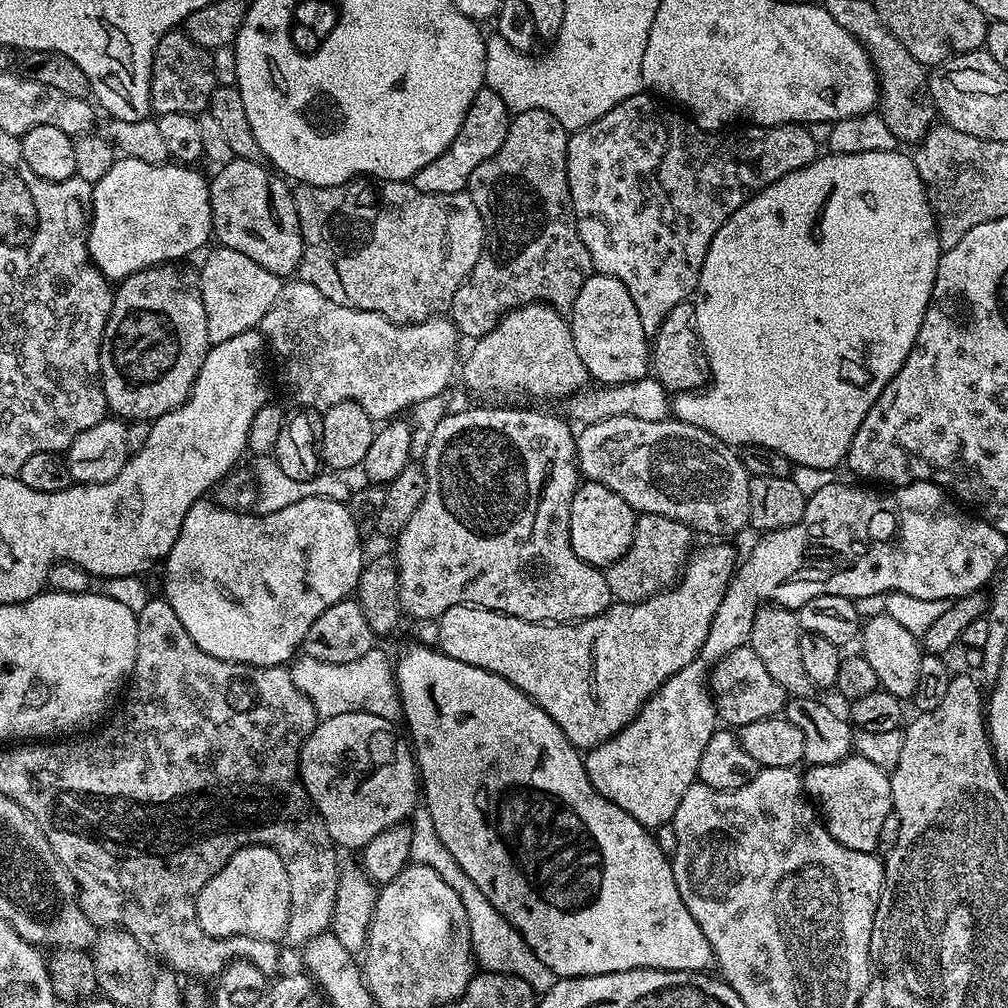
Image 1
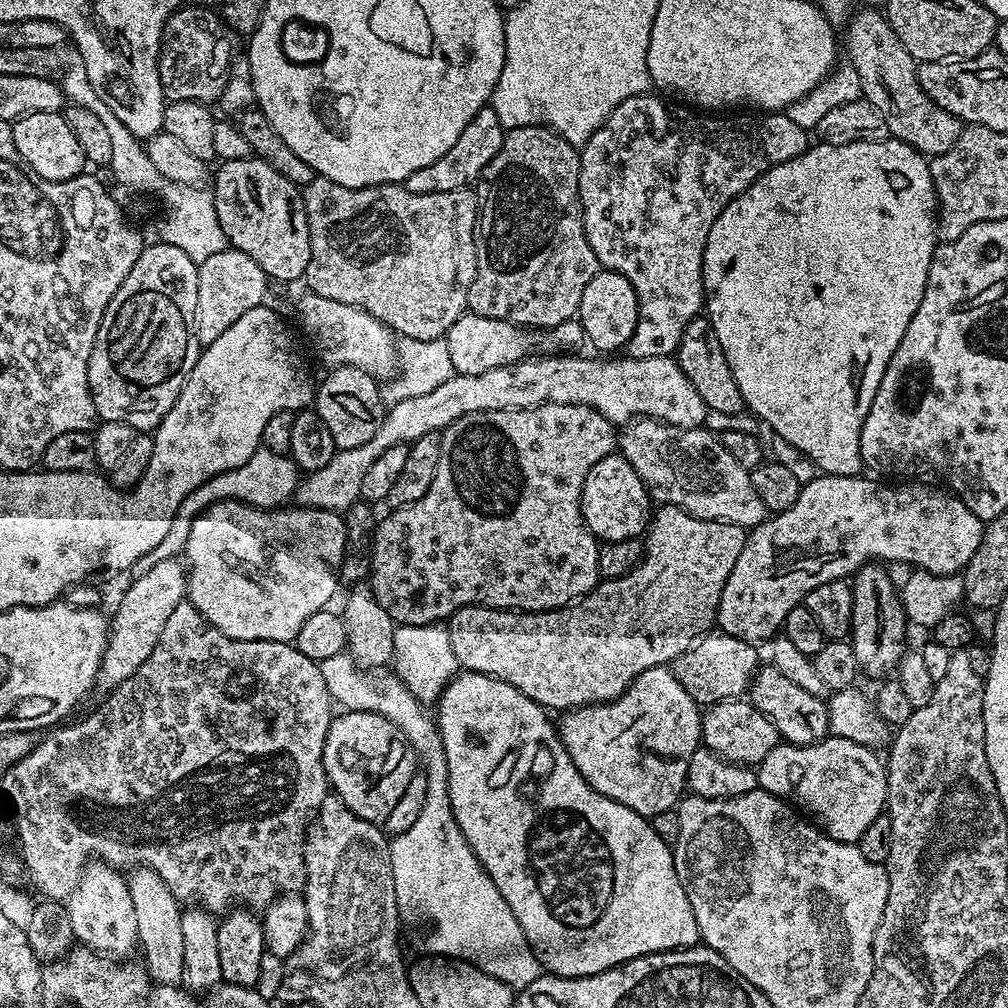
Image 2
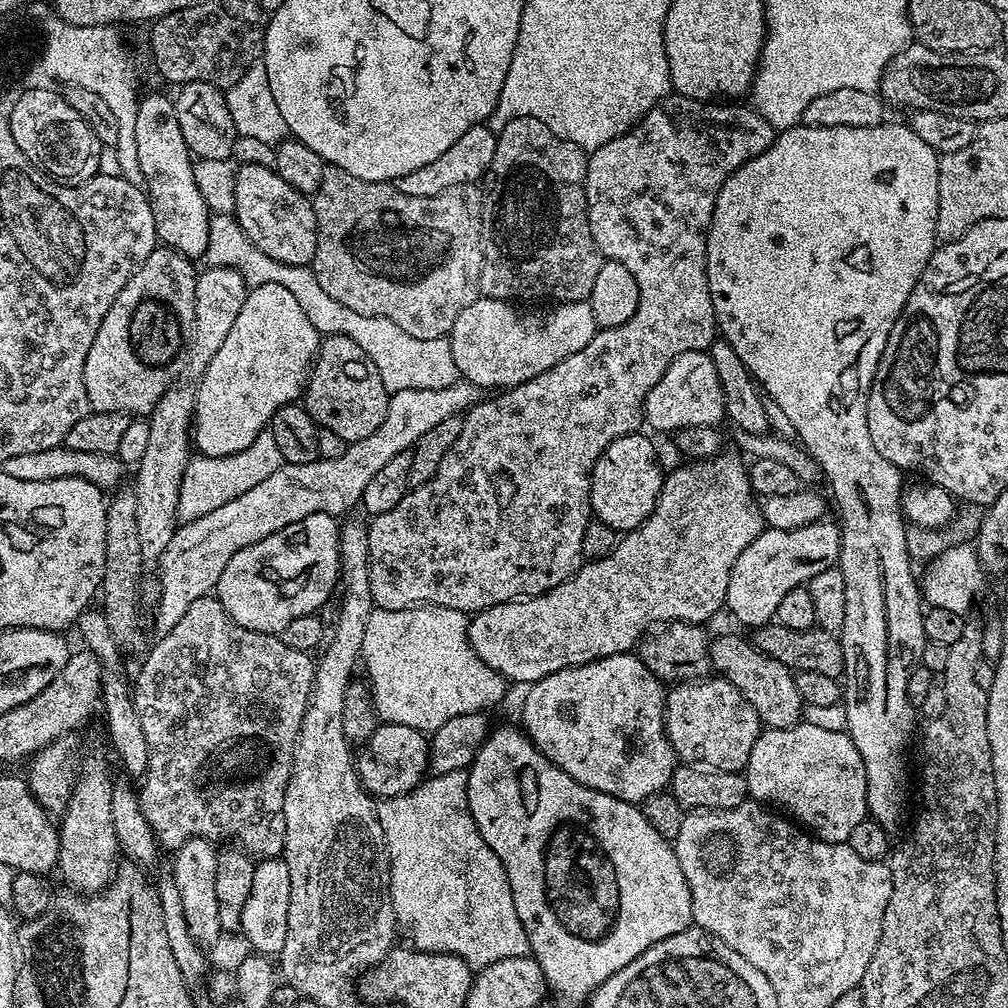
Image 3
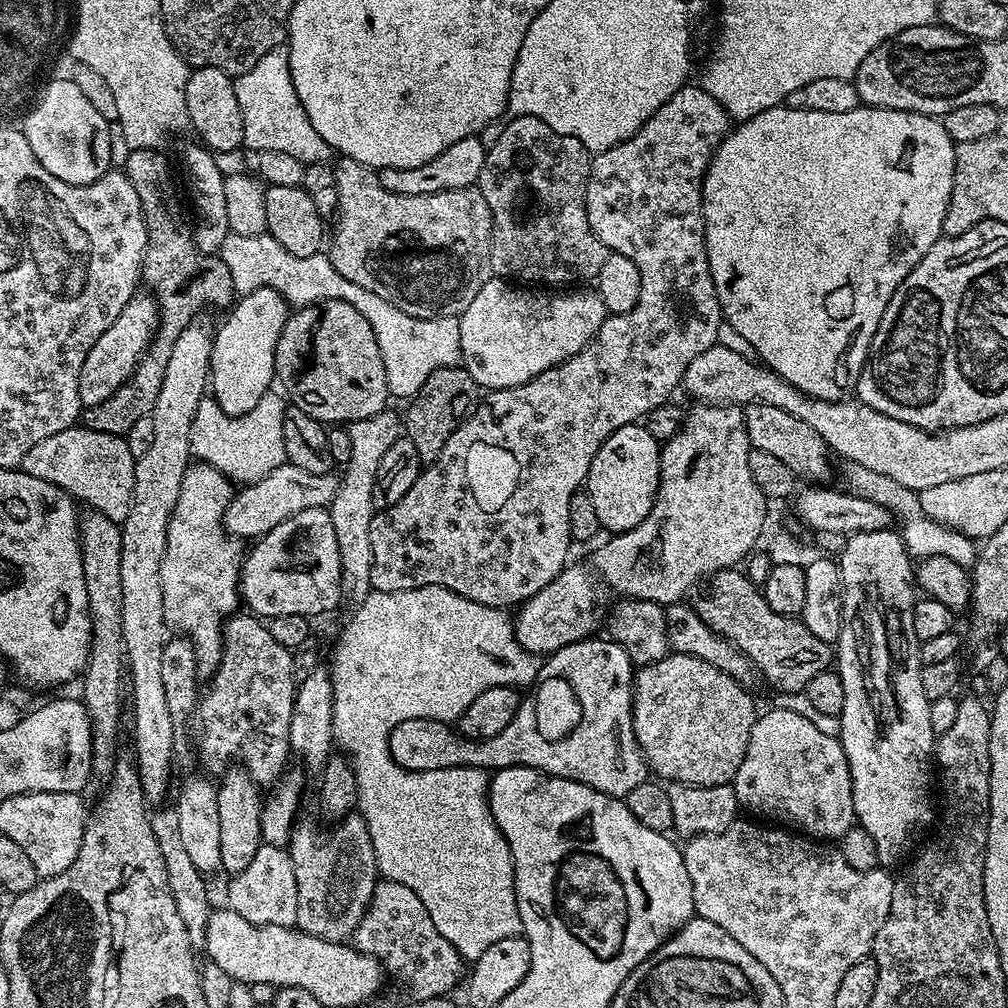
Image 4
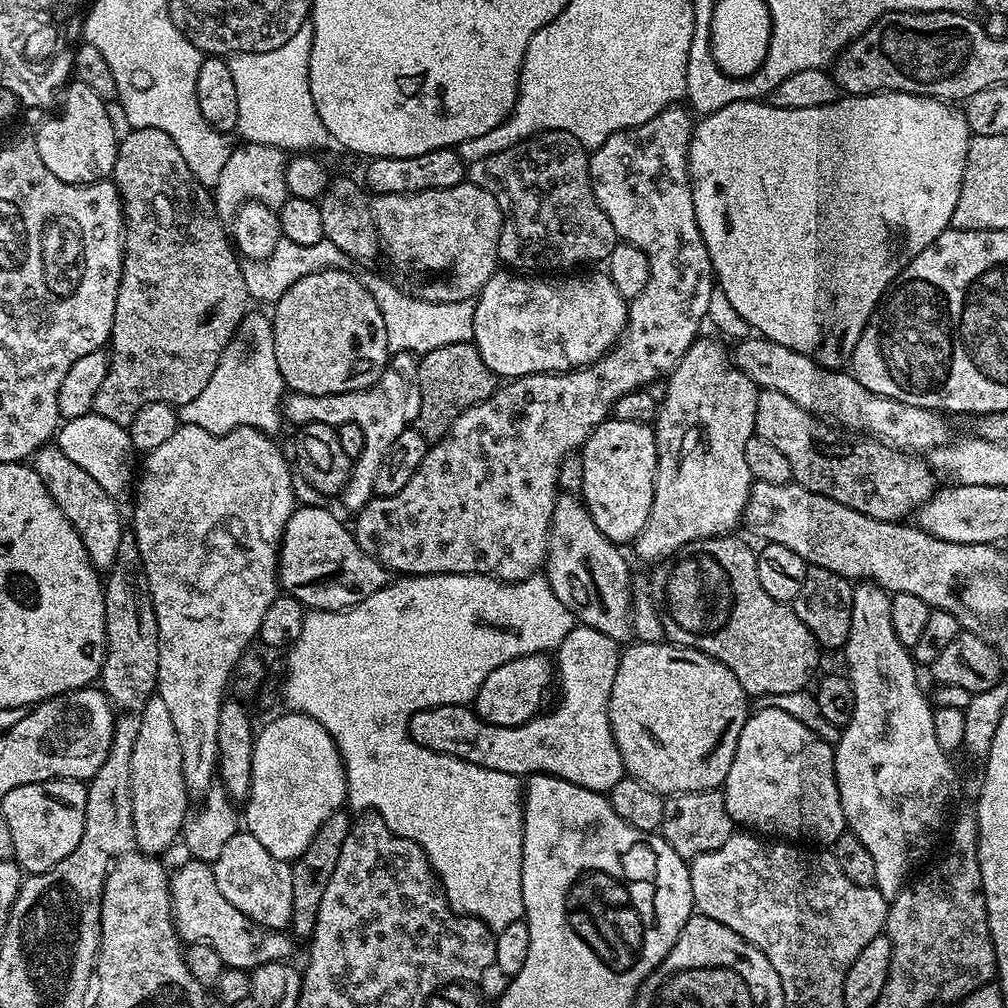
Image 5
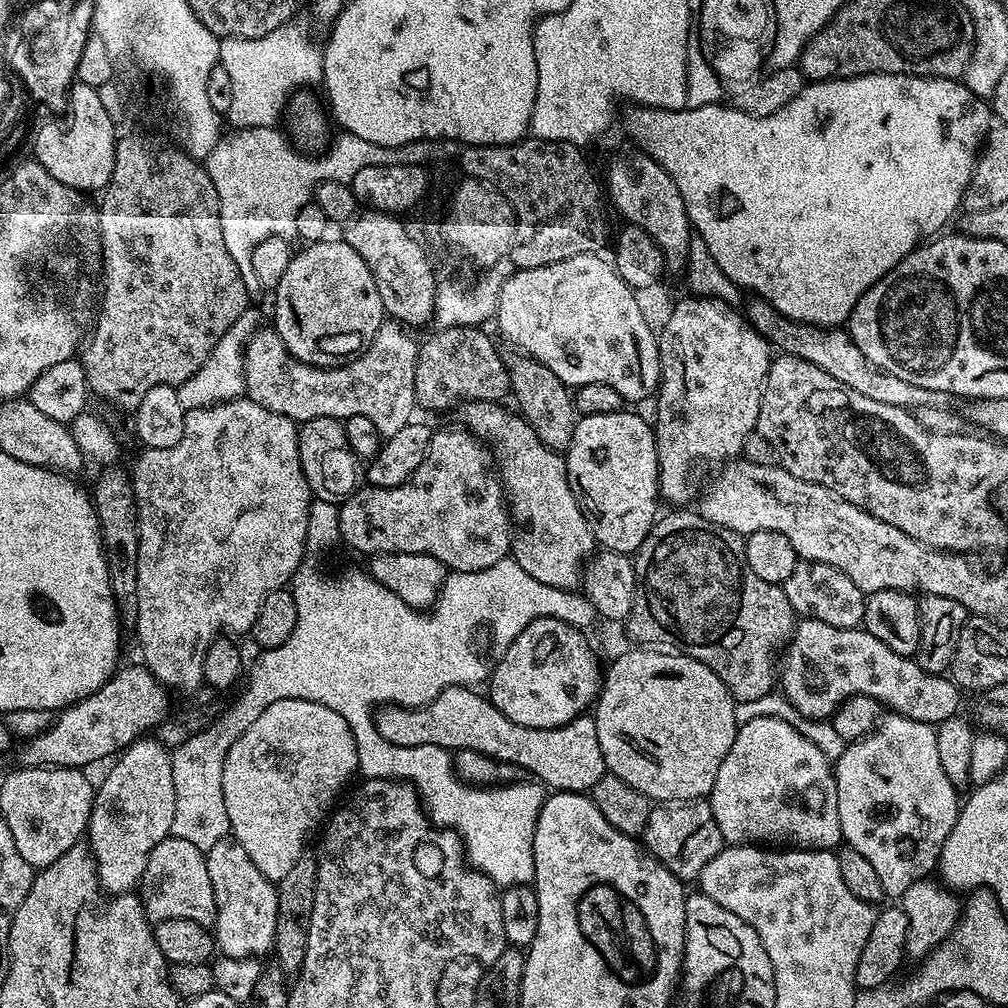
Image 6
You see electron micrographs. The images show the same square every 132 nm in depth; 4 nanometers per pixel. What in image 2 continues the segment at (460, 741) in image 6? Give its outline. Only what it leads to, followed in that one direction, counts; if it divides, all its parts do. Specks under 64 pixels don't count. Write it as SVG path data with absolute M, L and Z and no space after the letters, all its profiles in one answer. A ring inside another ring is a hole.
M661 666L659 668L651 668L650 670L642 670L642 674L638 674L638 678L634 678L634 682L630 682L628 689L625 690L618 699L605 700L602 704L586 704L582 708L573 708L565 711L561 716L564 717L558 720L560 740L566 746L570 758L578 770L578 774L582 774L582 778L586 778L586 782L589 786L594 790L598 790L598 794L603 799L612 800L619 807L634 810L639 816L645 818L651 818L663 812L673 811L673 809L679 805L686 792L688 771L690 770L690 758L694 758L694 750L701 747L702 744L702 737L700 734L702 708L701 705L696 703L694 698L690 698L690 694L686 694L686 690L682 690L682 682L678 682L678 678L672 673L671 667ZM347 710L333 719L328 727L326 742L324 743L324 772L328 776L331 791L340 797L358 818L368 820L372 824L380 824L394 810L398 798L402 798L410 778L418 770L413 745L404 739L403 734L396 729L394 722L373 712L358 712Z

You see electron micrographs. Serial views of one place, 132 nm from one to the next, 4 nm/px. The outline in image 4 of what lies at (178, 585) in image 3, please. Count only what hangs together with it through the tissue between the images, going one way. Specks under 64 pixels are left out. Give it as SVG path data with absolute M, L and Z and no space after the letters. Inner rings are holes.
M285 462L282 466L278 466L278 470L270 470L266 478L243 485L233 495L224 512L224 531L237 538L264 536L286 518L294 514L302 514L302 510L327 508L334 498L337 485L338 480L335 475L309 474L308 471L298 470L298 466Z

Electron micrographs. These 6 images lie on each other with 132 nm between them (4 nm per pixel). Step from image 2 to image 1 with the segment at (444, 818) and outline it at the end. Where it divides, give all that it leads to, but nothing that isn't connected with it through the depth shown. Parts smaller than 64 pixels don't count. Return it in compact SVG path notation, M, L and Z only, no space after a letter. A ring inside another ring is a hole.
M417 811L415 820L416 824L411 825L412 860L417 864L425 864L430 870L436 870L442 882L446 882L446 886L450 886L450 890L454 890L454 894L458 894L458 898L462 900L462 906L466 908L468 915L468 929L472 939L472 955L475 963L486 972L501 972L503 976L522 978L522 982L530 985L537 994L549 992L558 979L550 970L550 966L546 966L546 962L542 962L542 958L538 958L534 950L530 950L530 946L524 941L518 929L505 916L498 914L498 910L494 910L486 894L482 894L482 890L478 890L478 886L474 886L470 878L466 878L458 862L454 862L450 850L442 846L440 833L434 830L434 822L430 822L428 811Z

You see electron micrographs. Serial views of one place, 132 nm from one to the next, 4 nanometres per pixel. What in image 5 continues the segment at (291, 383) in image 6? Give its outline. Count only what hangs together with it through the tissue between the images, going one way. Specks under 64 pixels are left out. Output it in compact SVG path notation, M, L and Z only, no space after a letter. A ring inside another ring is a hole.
M398 352L389 359L384 372L374 386L357 392L346 394L330 394L329 396L315 396L289 391L282 401L282 416L293 426L302 424L353 424L362 430L364 445L362 454L352 466L352 473L348 485L344 487L342 501L349 514L361 512L372 498L374 477L382 467L382 458L386 458L386 450L394 443L394 438L402 434L409 426L415 425L420 409L420 387L418 386L418 370L420 369L417 357L411 352Z

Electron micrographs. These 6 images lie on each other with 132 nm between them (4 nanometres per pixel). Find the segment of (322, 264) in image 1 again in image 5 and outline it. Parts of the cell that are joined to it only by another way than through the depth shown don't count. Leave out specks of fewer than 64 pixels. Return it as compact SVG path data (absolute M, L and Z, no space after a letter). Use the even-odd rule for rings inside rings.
M465 182L449 188L431 188L406 196L386 194L371 201L372 217L376 232L380 235L383 255L388 255L388 264L395 283L410 296L426 302L462 302L479 296L482 286L498 270L498 238L504 225L494 194L478 185Z

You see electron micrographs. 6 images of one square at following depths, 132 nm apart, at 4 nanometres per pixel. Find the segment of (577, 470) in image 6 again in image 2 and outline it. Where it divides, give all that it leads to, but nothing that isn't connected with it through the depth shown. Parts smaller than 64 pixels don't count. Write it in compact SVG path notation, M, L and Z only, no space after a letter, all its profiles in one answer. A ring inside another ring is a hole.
M613 454L590 466L582 486L580 509L584 524L597 541L609 544L643 537L654 515L654 501L632 463L625 456Z

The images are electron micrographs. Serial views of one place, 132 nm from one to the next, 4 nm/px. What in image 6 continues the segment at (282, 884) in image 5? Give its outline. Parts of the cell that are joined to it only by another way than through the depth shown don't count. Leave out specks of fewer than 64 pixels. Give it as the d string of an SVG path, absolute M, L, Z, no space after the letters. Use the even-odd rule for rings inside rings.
M225 838L214 842L214 846L207 848L206 855L206 870L210 870L210 886L214 886L216 903L214 939L217 949L234 958L264 958L268 951L273 951L276 943L277 885L254 866L250 854L242 850L237 840Z

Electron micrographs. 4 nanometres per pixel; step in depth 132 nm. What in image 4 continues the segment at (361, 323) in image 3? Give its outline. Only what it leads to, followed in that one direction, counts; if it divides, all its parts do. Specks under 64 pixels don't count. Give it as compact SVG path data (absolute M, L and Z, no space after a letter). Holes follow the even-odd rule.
M229 234L218 249L218 255L226 266L226 270L230 270L232 291L237 297L254 294L254 290L259 288L269 288L278 293L293 309L319 306L327 300L345 300L347 304L354 306L354 310L358 310L358 314L362 314L362 318L366 318L366 322L370 322L370 326L378 338L378 350L382 350L382 366L386 366L388 391L393 397L414 397L418 394L418 390L422 390L426 378L430 378L430 374L434 374L434 370L454 368L461 363L460 321L457 317L435 316L429 320L414 318L410 314L398 310L390 302L386 302L386 298L378 298L378 294L374 294L370 290L362 290L362 286L358 286L358 282L350 282L350 278L343 276L332 265L332 259L326 254L298 258L294 254L290 254L290 250L286 250L286 246L278 246L278 242L267 234L263 236Z

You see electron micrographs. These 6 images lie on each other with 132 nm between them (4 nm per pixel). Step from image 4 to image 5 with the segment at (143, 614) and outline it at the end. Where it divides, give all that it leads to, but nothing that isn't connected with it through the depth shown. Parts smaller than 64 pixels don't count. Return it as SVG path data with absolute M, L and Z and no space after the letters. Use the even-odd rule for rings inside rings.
M153 698L142 710L142 726L138 726L138 742L134 742L132 755L132 821L138 846L150 856L159 857L172 843L177 843L184 822L190 815L188 808L190 793L182 774L182 750L178 746L178 730L170 719L166 702Z

